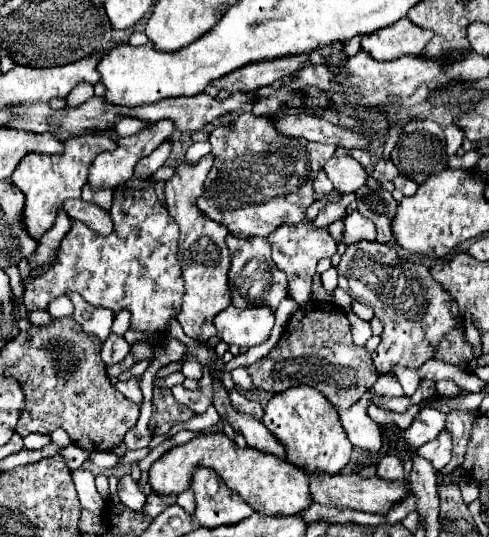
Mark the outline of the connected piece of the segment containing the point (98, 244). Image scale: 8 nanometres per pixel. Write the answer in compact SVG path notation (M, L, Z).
M146 178L142 180L144 188L122 188L118 186L114 190L114 200L110 208L110 218L114 222L114 230L110 236L98 236L92 232L86 224L74 222L72 228L62 238L56 260L46 270L34 270L32 276L24 280L24 304L32 310L48 310L48 304L56 300L58 296L66 292L78 292L86 302L92 306L102 306L118 314L120 310L130 310L130 330L144 332L144 334L164 334L170 326L170 320L178 316L182 296L184 296L184 284L182 284L182 272L180 272L180 260L178 260L178 224L168 216L166 208L160 204L154 184L156 180Z

